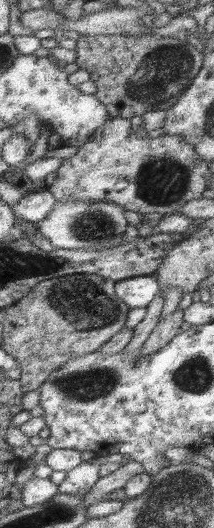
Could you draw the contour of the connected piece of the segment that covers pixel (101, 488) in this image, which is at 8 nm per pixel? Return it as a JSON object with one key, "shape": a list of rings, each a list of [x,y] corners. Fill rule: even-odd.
{"shape":[[[136,460],[125,462],[113,474],[101,477],[99,482],[95,484],[95,487],[88,494],[84,495],[83,503],[85,503],[85,507],[91,507],[102,501],[107,495],[124,488],[137,475],[146,476],[143,464]]]}

